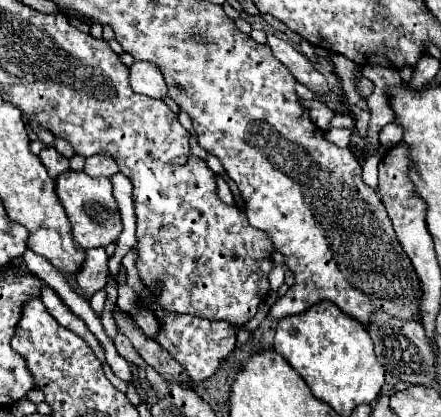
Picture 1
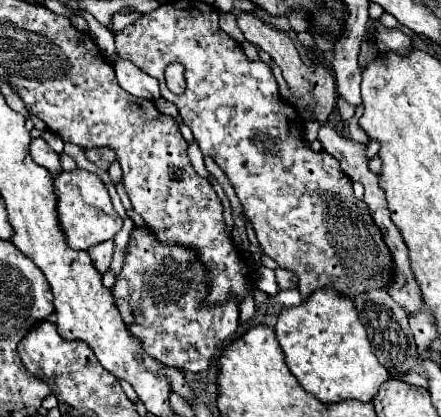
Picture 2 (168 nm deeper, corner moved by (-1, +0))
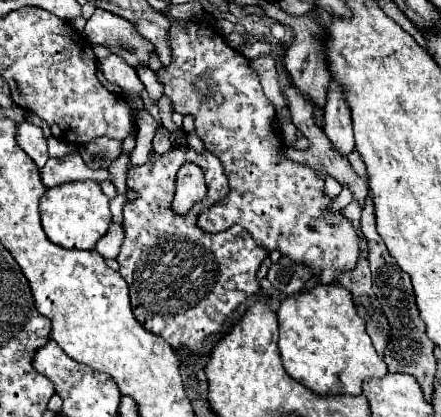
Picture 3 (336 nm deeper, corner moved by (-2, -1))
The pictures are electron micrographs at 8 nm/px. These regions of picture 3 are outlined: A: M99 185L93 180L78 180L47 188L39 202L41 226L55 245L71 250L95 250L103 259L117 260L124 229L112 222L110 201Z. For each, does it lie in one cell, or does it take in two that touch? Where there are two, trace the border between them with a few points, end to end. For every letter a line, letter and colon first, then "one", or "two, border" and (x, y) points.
A: two, border (112, 222), (94, 245), (94, 249)

